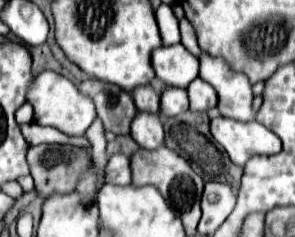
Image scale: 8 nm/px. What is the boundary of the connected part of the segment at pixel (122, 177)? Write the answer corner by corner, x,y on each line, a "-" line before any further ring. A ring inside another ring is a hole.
114,154
106,166
106,182
108,184
130,184
130,160
124,154

